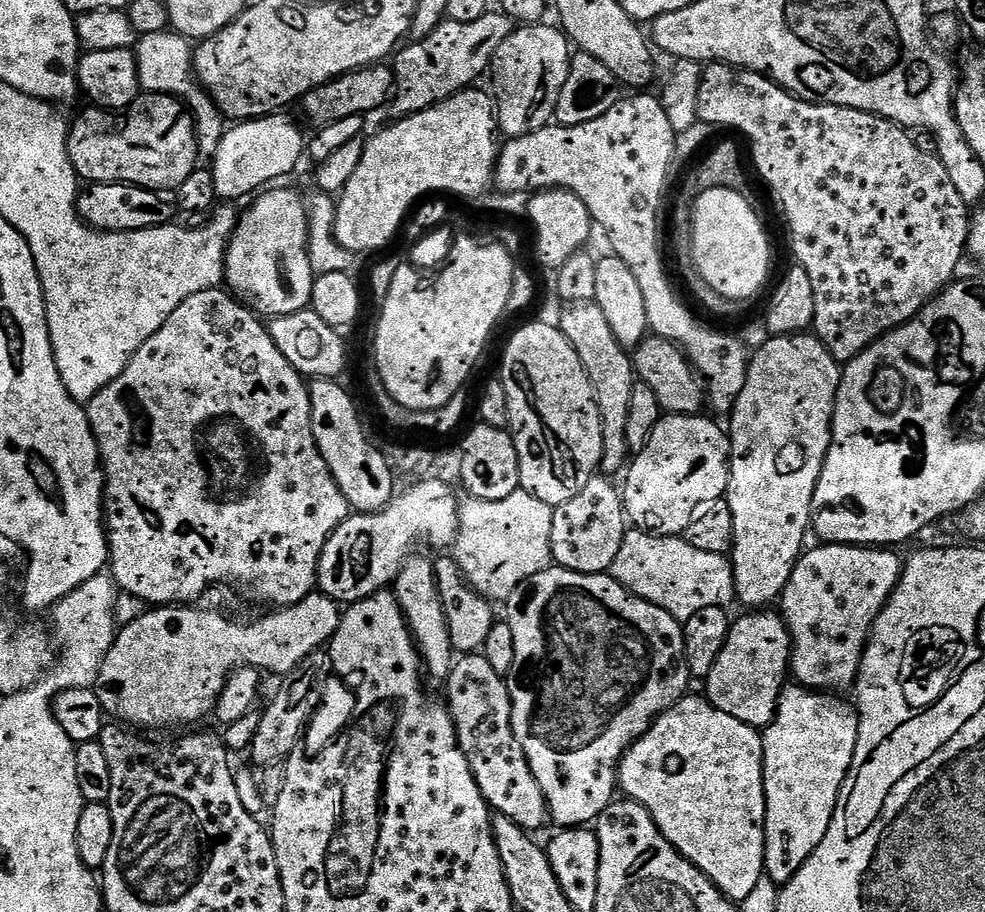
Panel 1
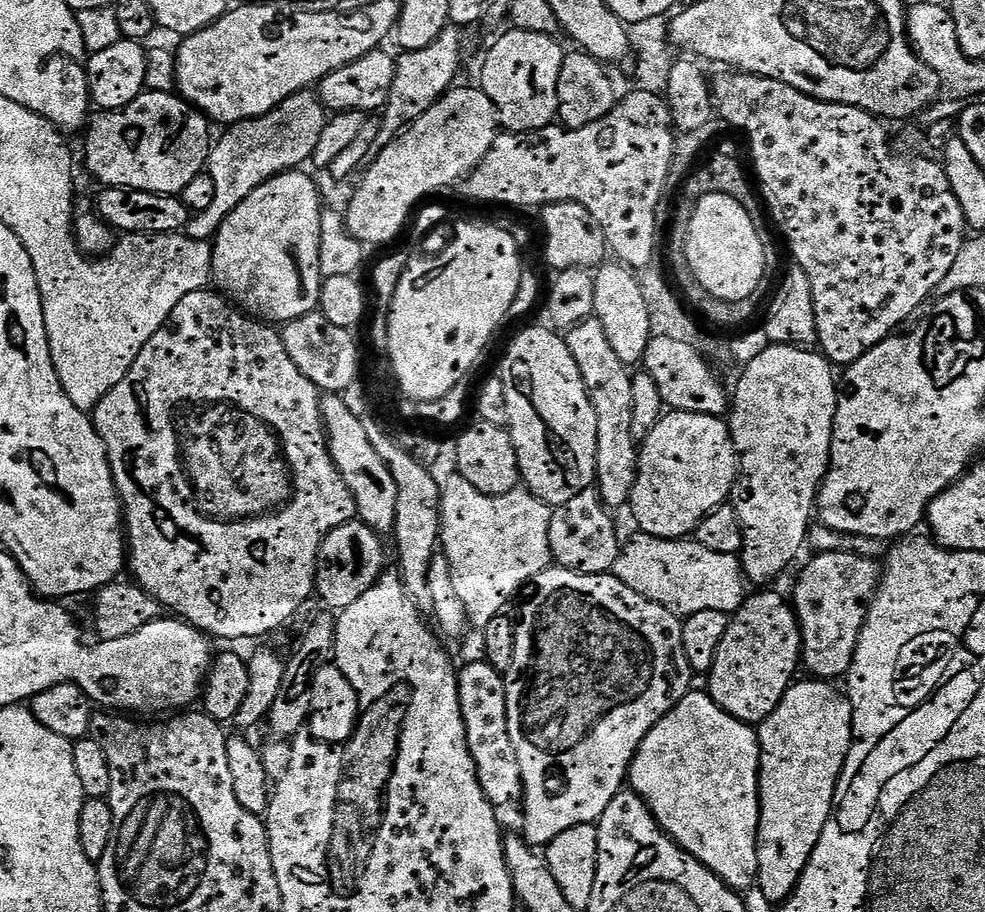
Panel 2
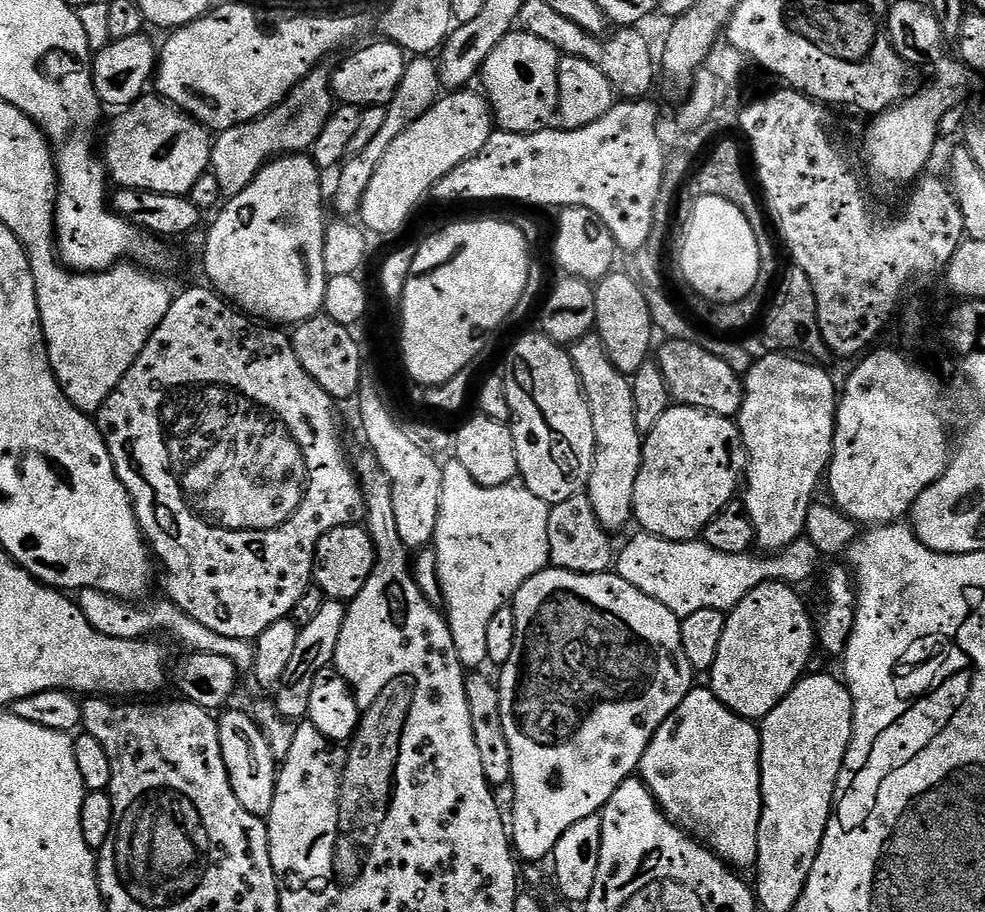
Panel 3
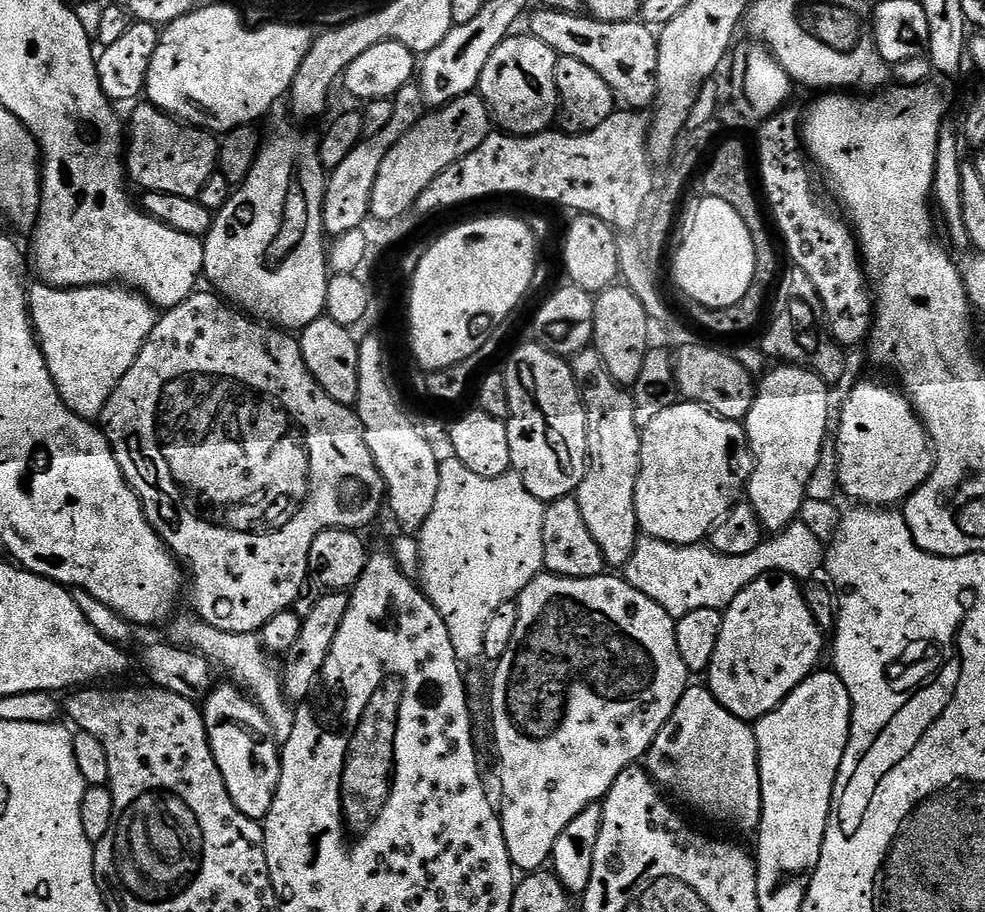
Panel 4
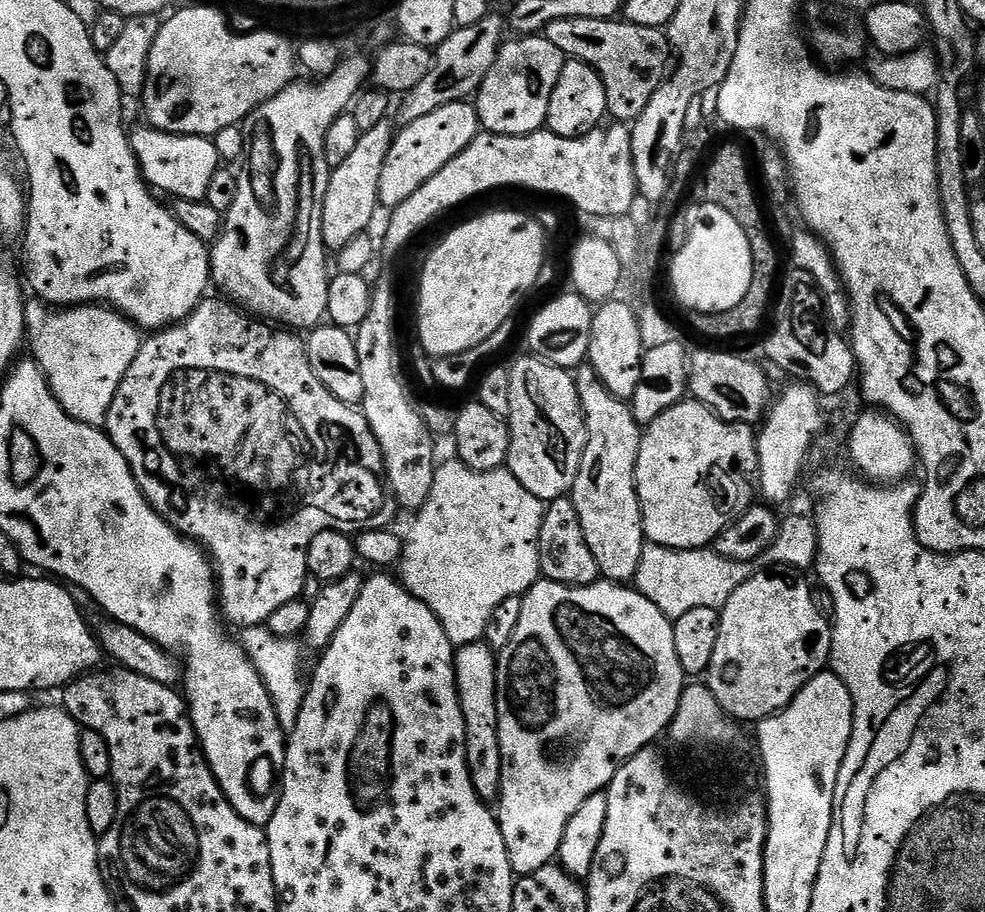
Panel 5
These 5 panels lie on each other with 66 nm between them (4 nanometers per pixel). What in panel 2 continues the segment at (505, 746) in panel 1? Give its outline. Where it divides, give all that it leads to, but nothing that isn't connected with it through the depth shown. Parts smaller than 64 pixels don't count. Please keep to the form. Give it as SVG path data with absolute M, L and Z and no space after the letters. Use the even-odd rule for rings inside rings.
M483 659L464 664L459 669L456 681L462 722L466 726L466 742L486 798L494 806L519 805L524 799L524 782L518 764L518 750L514 750L514 741L510 738L504 676L494 670L487 659Z

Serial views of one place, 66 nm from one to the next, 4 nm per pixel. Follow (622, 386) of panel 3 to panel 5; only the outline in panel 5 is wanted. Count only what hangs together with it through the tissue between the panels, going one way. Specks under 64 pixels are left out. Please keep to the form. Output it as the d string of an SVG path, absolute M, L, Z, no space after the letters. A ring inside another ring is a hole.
M585 362L575 369L574 379L588 435L582 466L570 493L574 510L578 510L582 518L582 534L586 534L586 542L598 561L601 577L613 582L632 582L636 579L638 562L646 543L644 519L636 493L642 426L634 418L631 403L614 398L591 364Z

